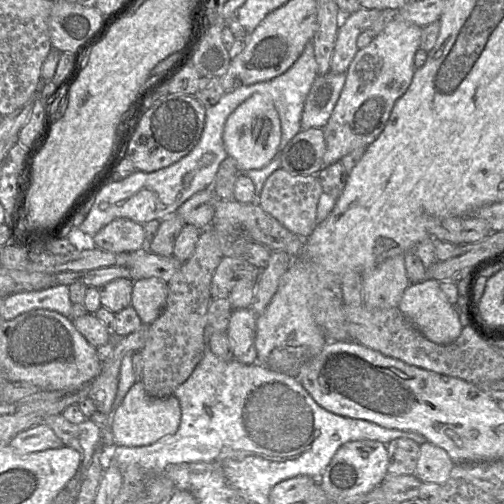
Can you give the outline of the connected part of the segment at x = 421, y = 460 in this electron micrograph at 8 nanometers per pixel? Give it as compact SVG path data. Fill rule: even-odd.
M430 442L420 445L416 475L422 482L443 485L450 476L454 461L441 447Z

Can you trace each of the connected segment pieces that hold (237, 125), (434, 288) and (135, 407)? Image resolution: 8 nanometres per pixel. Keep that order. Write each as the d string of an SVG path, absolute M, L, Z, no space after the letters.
M255 93L242 102L227 118L223 130L223 144L228 156L232 157L239 168L239 171L261 169L279 153L281 141L281 122L276 108L272 101L260 94Z
M427 279L410 284L405 290L398 308L423 336L436 344L446 345L459 337L463 326L455 311L455 306L449 303L442 292L440 283L438 280Z
M136 381L120 405L113 410L109 421L111 441L114 442L114 447L151 445L167 435L174 434L179 428L180 421L181 406L174 395L165 398L150 397L143 383Z

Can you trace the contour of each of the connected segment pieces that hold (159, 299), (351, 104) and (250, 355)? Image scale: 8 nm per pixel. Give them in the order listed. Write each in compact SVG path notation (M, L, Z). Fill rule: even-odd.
M155 278L133 282L131 305L143 324L150 325L160 315L167 297L167 283Z
M398 12L370 44L358 49L332 114L323 128L326 151L324 168L359 147L370 145L383 131L397 101L408 89L415 72L414 57L420 48L422 28L404 20Z
M252 309L233 310L227 329L234 359L248 365L257 362L255 321L256 316Z

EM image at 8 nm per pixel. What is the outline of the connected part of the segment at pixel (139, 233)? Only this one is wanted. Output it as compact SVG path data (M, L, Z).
M127 218L114 219L92 237L92 244L112 253L139 251L145 244L143 224Z

